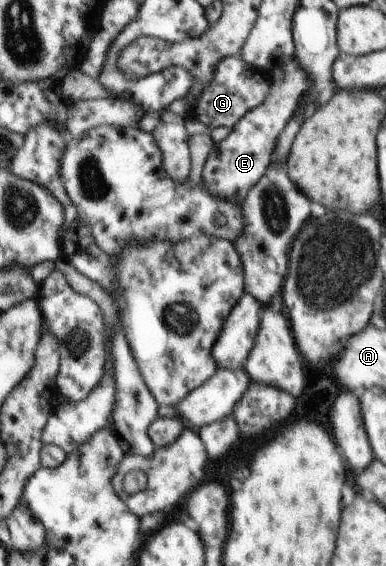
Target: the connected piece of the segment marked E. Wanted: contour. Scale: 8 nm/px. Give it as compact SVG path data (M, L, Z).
M292 57L283 68L282 76L272 80L269 93L256 108L249 110L231 128L228 136L217 142L207 156L202 171L202 180L210 194L225 201L242 204L250 189L266 174L272 164L273 150L282 129L299 108L307 90L311 87L309 76L299 67L299 62Z

